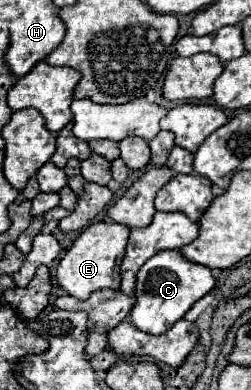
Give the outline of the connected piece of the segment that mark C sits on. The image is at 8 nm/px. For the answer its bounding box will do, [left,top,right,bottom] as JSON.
[129,251,215,335]

